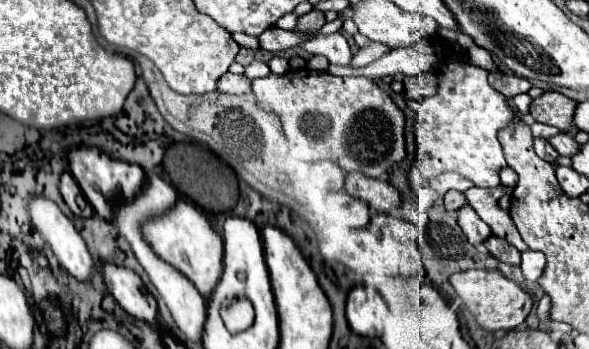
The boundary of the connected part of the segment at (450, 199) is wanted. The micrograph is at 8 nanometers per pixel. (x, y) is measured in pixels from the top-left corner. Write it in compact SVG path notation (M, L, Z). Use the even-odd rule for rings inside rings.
M448 191L448 193L444 195L444 203L446 203L446 209L448 209L448 211L458 211L458 209L462 209L464 205L468 205L466 195L460 193L460 191Z

